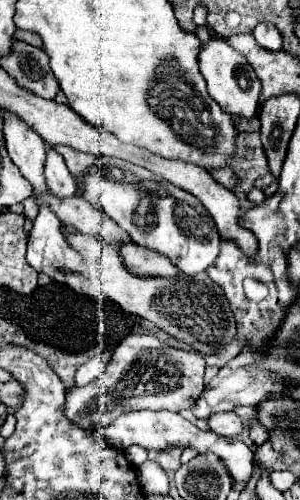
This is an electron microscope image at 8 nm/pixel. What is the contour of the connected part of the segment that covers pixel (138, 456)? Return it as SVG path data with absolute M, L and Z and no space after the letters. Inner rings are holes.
M129 447L127 451L125 451L125 455L127 455L127 459L129 459L129 463L131 465L139 465L139 463L143 463L145 459L148 458L148 452L142 447Z

